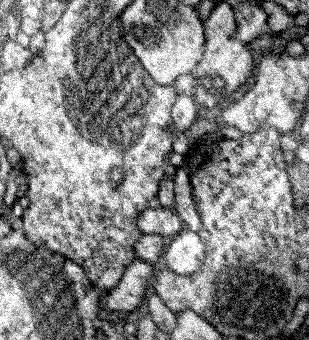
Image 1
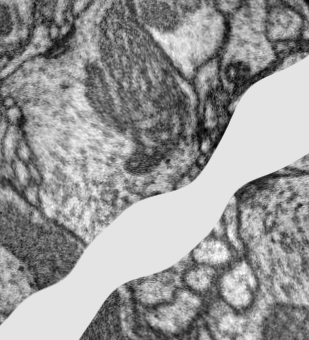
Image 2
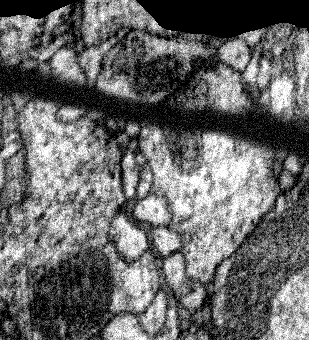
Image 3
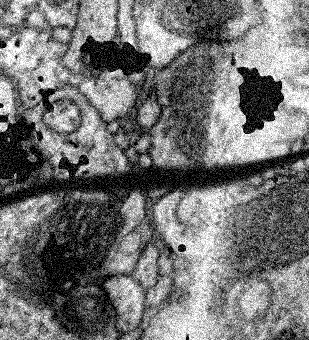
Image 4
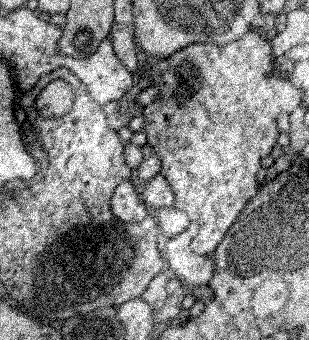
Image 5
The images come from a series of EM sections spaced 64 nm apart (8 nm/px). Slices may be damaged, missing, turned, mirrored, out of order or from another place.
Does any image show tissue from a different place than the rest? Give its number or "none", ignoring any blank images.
none

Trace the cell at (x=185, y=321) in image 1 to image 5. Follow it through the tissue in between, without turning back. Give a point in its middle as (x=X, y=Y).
(x=137, y=316)

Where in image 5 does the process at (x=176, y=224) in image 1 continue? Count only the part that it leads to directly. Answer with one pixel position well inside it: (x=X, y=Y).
(x=158, y=193)

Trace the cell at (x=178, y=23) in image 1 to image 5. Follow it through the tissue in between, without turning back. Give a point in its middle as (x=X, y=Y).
(x=177, y=1)

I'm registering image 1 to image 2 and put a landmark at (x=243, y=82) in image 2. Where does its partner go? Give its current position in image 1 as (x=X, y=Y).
(x=223, y=93)

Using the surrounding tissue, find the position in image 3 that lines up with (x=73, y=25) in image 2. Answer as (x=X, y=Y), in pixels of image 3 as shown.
(x=243, y=82)

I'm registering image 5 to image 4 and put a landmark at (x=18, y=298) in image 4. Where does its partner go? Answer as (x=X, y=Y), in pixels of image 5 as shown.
(x=28, y=330)

